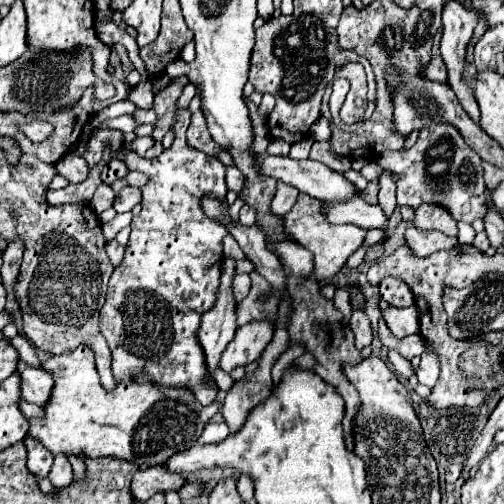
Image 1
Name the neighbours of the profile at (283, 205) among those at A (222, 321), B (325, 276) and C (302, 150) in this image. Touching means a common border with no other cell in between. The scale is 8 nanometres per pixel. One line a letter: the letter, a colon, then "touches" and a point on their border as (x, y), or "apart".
A: apart
B: touches (291, 207)
C: apart

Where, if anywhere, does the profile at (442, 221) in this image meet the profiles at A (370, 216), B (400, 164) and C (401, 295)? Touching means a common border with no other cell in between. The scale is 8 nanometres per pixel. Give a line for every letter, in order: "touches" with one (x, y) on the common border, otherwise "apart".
A: apart
B: touches (440, 207)
C: apart

